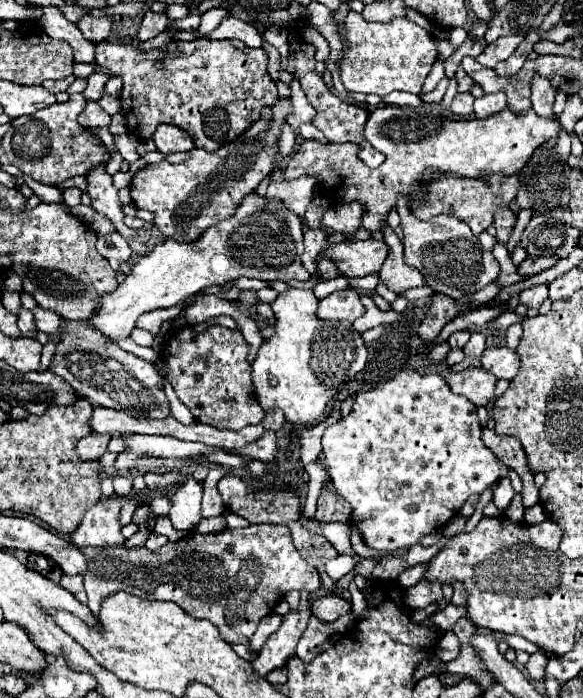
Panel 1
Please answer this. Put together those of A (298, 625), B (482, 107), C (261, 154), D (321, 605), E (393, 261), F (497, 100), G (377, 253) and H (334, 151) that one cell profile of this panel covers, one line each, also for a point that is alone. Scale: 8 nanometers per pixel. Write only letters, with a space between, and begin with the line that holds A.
A
B F
C
D
E
G
H

